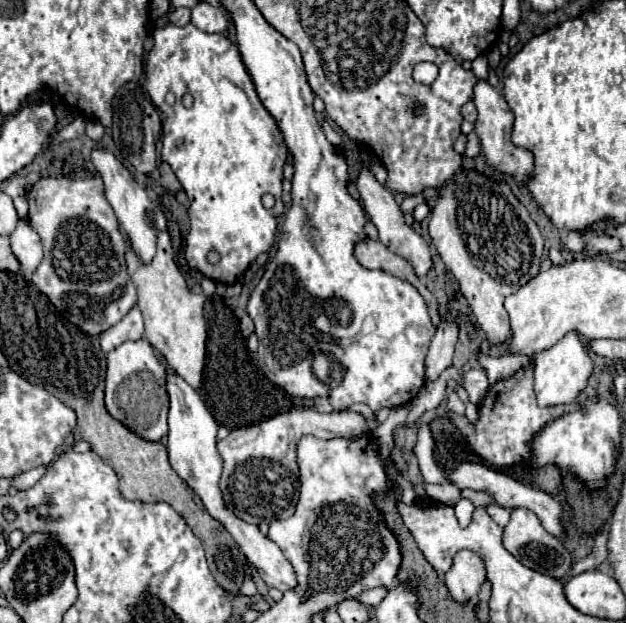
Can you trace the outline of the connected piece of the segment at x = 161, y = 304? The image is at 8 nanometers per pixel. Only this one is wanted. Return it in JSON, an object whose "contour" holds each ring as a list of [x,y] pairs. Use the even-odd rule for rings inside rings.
{"contour":[[[168,230],[158,232],[158,252],[152,262],[144,264],[132,250],[128,234],[126,240],[126,268],[138,290],[138,308],[144,316],[144,338],[166,358],[166,364],[182,376],[192,388],[198,390],[206,360],[206,320],[204,320],[204,296],[188,290],[182,272],[174,262],[174,248]]]}

